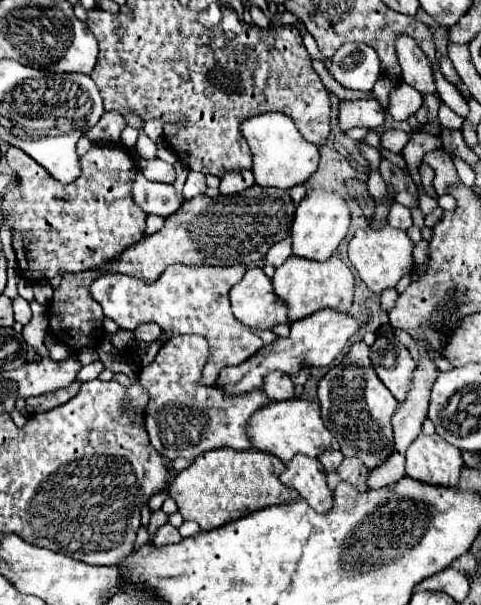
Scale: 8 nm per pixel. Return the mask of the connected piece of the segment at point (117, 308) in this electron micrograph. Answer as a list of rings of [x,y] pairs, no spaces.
[[[243,264],[235,266],[169,266],[157,282],[145,284],[127,274],[103,274],[89,286],[91,296],[101,304],[103,314],[119,328],[135,330],[143,322],[157,322],[163,330],[161,340],[177,334],[201,334],[209,340],[211,358],[203,370],[203,384],[215,384],[221,368],[237,366],[249,360],[267,344],[277,340],[271,330],[251,330],[235,320],[229,306],[229,290],[245,274]]]

